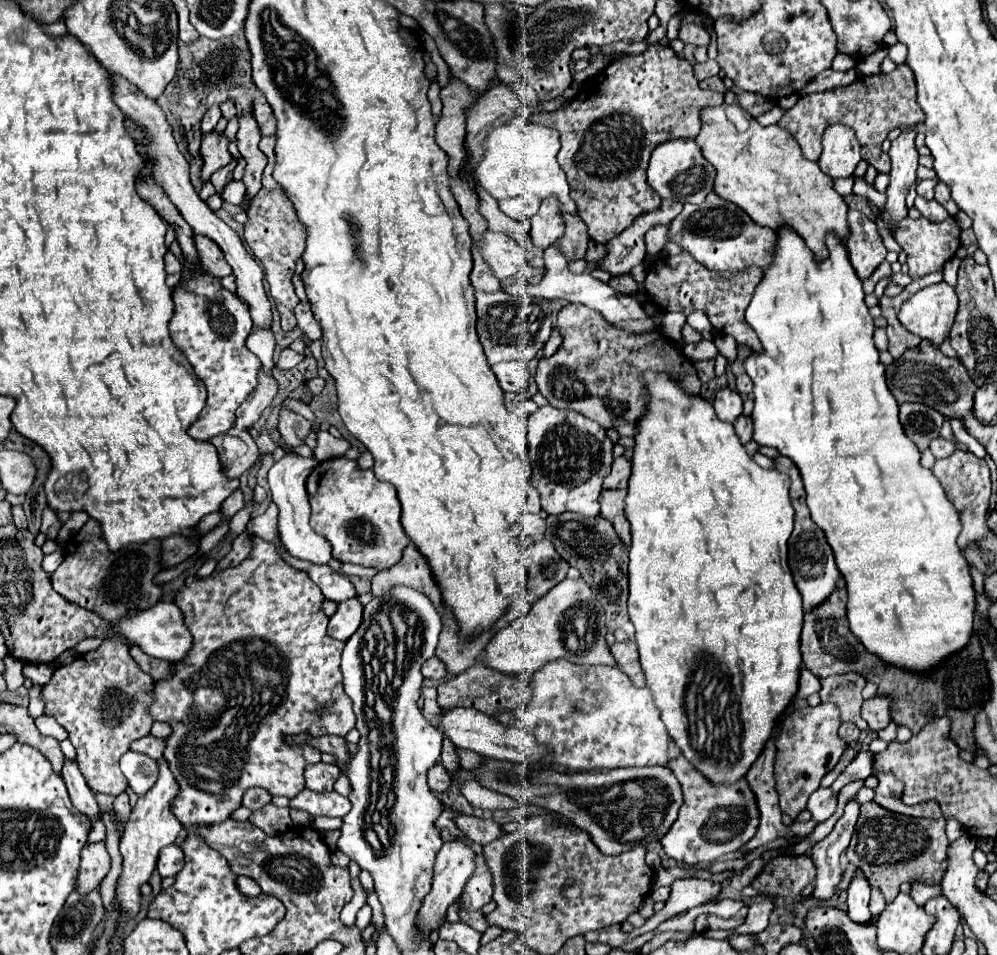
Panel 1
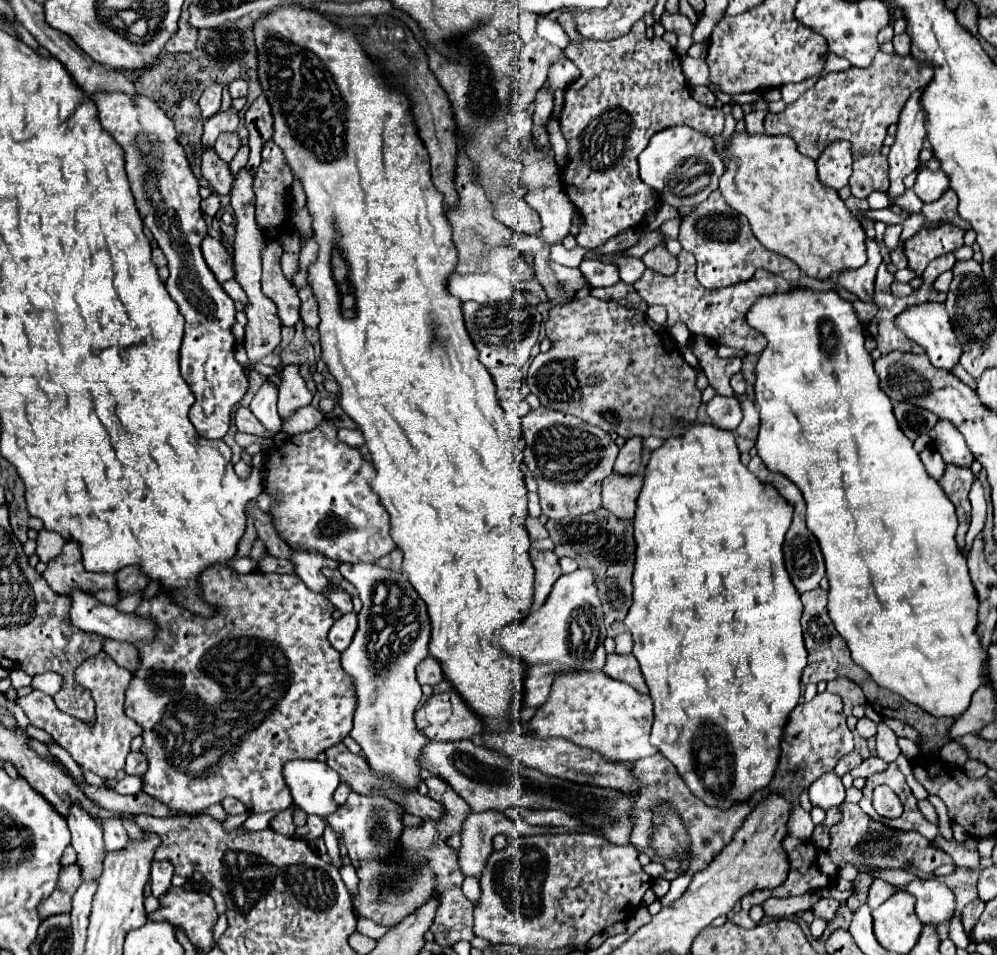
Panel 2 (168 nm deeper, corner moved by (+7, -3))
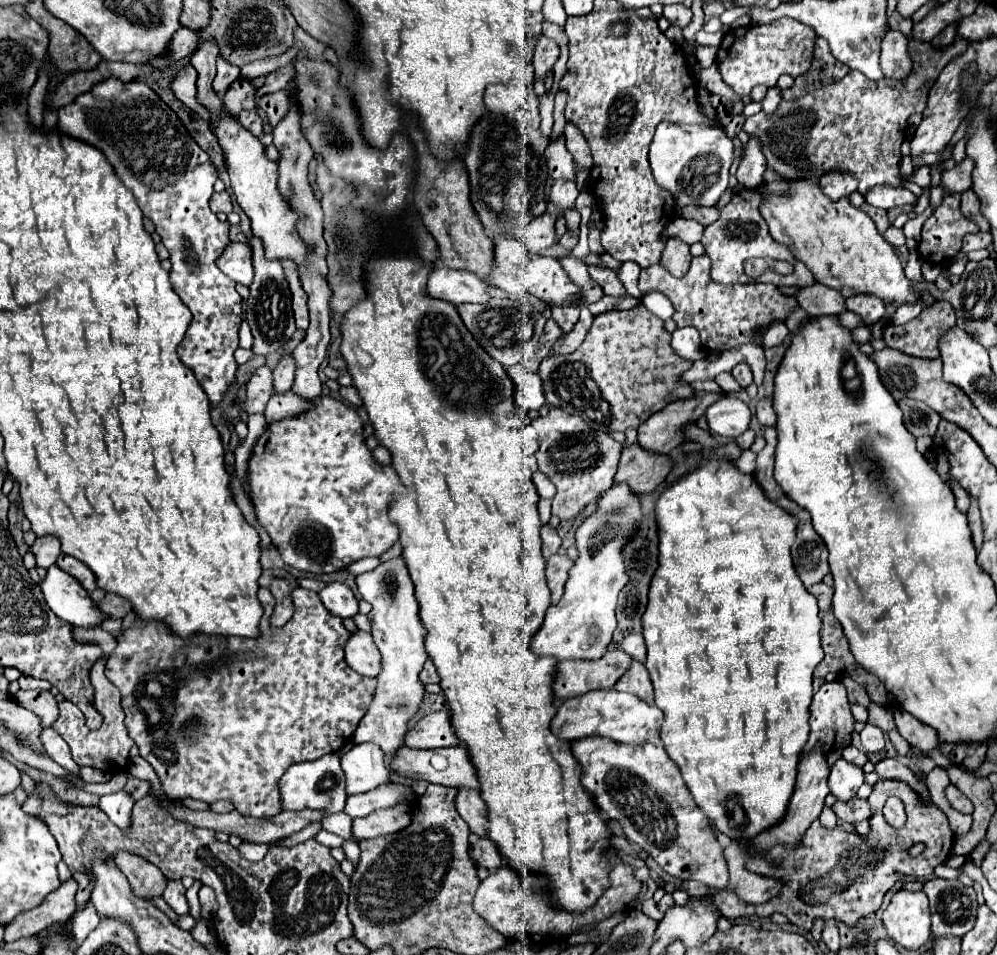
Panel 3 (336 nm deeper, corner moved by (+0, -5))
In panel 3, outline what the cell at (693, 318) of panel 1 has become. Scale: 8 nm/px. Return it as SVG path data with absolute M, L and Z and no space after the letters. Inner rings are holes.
M691 327L675 329L671 347L685 359L691 359L691 361L705 359L705 347L699 341L699 331L697 329L691 329Z

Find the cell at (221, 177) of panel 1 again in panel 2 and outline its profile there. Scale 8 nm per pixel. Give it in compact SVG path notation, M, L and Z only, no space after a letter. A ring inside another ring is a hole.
M224 131L224 133L220 133L214 147L216 147L216 153L218 153L226 163L230 163L232 157L236 155L236 151L240 149L238 131L232 131L232 133L230 133L230 131Z

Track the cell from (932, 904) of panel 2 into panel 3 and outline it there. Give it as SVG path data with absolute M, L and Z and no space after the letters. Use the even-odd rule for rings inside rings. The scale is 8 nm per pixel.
M933 877L925 881L923 891L931 905L933 937L961 937L975 925L977 897L973 887L965 887L959 881Z

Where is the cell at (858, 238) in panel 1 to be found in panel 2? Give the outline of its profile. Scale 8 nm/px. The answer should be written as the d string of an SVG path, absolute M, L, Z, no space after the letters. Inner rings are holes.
M868 239L868 261L866 261L866 265L860 267L858 271L842 271L838 275L838 285L844 287L846 291L854 293L860 301L872 303L874 279L876 279L876 271L878 271L880 263L882 263L882 255L878 251L878 245L876 245L876 241Z

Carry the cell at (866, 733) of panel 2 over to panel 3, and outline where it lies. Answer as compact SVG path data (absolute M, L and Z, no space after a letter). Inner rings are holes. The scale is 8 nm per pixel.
M867 723L865 729L859 735L861 735L861 743L863 743L863 747L865 747L867 753L879 753L879 751L883 751L885 741L883 741L883 731L879 727Z

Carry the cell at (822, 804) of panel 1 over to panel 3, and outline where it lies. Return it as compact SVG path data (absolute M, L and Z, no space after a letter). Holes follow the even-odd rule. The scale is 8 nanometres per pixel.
M837 759L829 773L829 791L839 801L849 801L855 797L857 789L863 785L863 771L857 765Z

